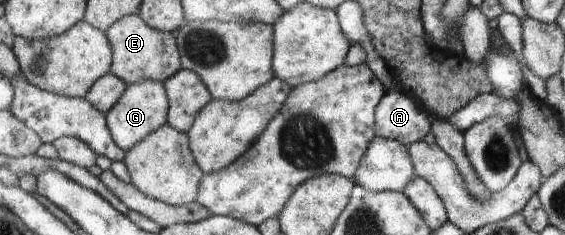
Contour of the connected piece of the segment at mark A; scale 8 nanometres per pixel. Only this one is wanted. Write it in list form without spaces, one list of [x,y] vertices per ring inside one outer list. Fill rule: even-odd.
[[[402,89],[388,90],[385,97],[380,101],[376,109],[376,135],[400,141],[408,146],[410,143],[424,140],[426,135],[432,131],[430,116],[420,109],[419,104]]]

